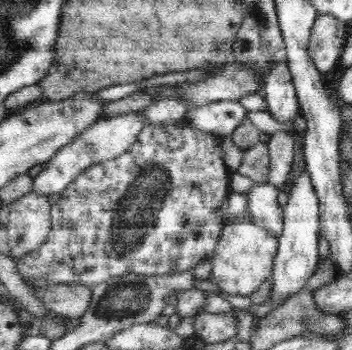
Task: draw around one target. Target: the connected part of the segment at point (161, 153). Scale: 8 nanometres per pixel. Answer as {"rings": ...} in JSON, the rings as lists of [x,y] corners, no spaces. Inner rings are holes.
{"rings":[[[185,120],[165,122],[161,125],[147,125],[143,132],[137,136],[137,142],[131,145],[129,150],[123,155],[107,160],[84,172],[81,172],[75,180],[65,188],[60,194],[60,202],[57,207],[50,210],[52,225],[50,233],[46,236],[45,242],[21,258],[18,266],[19,275],[24,280],[31,280],[36,288],[47,288],[49,284],[81,283],[91,287],[101,284],[115,276],[125,274],[137,274],[141,276],[171,276],[177,272],[191,271],[202,261],[215,258],[217,243],[220,242],[220,236],[224,230],[225,224],[229,222],[224,219],[224,213],[220,211],[224,207],[224,202],[232,194],[229,189],[229,177],[231,172],[224,162],[224,140],[213,134],[195,129],[189,126]]]}

